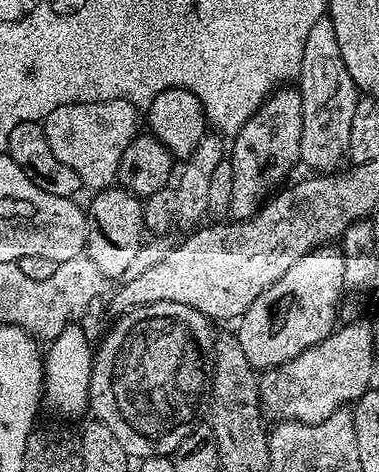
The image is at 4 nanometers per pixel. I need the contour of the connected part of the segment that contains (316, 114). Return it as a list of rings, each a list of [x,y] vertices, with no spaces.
[[[327,16],[313,24],[304,41],[298,89],[302,96],[300,162],[313,166],[316,172],[335,171],[348,153],[350,123],[354,121],[358,91],[350,72],[346,72],[346,60],[342,60],[338,36],[334,36],[334,24]]]

